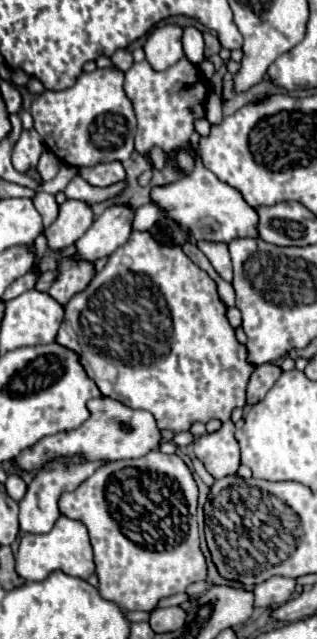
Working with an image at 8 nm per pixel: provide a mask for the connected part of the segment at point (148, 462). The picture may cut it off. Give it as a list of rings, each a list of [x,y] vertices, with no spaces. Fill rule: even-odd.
[[[151,450],[141,458],[107,462],[75,492],[63,494],[59,508],[67,518],[81,520],[87,526],[95,554],[99,592],[103,598],[117,602],[127,612],[153,612],[159,600],[185,592],[189,584],[207,578],[207,562],[199,548],[195,518],[197,486],[193,474],[177,454],[161,454],[159,450]]]

